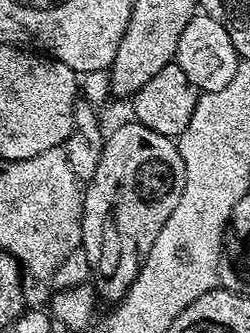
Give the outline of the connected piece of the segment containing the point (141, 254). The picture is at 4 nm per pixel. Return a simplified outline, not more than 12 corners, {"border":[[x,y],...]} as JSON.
{"border":[[129,121],[82,195],[95,292],[126,295],[184,196],[177,141]]}

